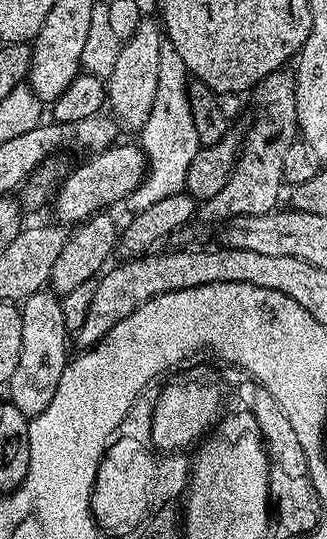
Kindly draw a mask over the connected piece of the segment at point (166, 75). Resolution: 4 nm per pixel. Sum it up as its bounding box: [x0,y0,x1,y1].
[129,47,200,202]

